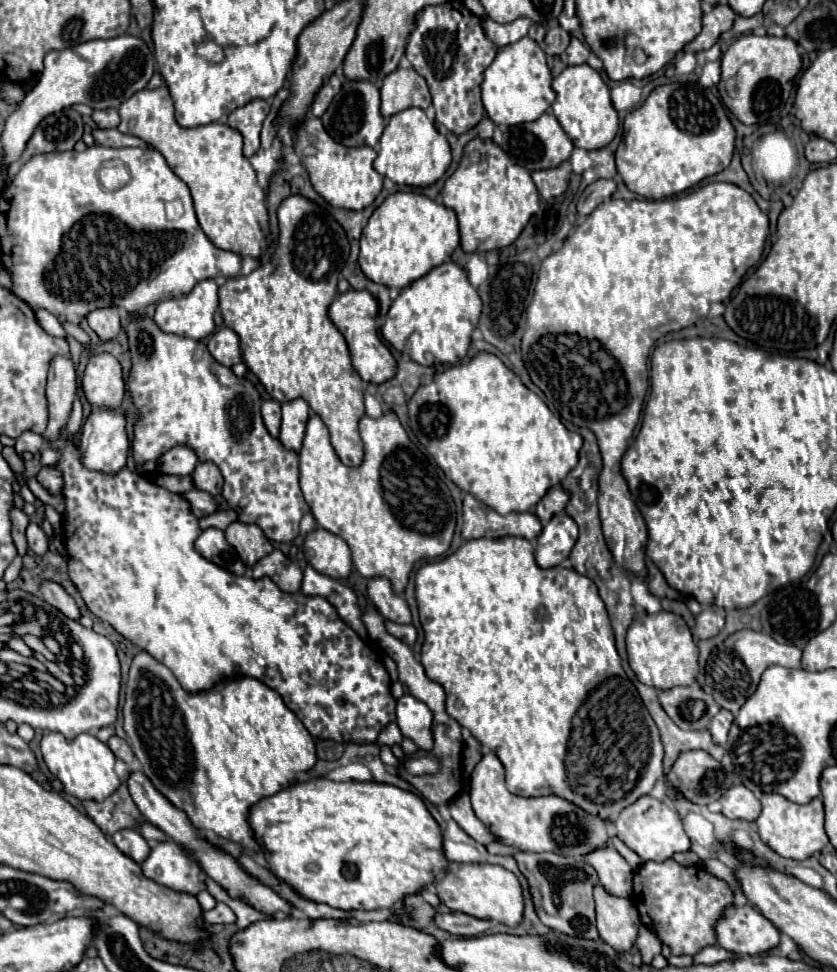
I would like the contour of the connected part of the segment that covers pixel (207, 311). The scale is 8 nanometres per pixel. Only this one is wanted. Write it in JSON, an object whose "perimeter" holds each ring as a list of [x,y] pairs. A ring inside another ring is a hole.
{"perimeter":[[[202,280],[200,284],[194,286],[194,290],[182,298],[166,300],[156,306],[154,322],[162,332],[176,334],[176,336],[186,336],[194,340],[204,340],[214,332],[214,312],[218,308],[218,286],[214,280]]]}

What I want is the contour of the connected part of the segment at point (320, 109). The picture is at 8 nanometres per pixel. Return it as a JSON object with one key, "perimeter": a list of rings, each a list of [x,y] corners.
{"perimeter":[[[332,74],[332,78],[330,78],[324,86],[320,86],[320,90],[316,92],[316,96],[314,96],[308,112],[310,112],[312,116],[318,116],[318,118],[320,118],[320,116],[326,112],[326,108],[330,106],[334,94],[340,90],[340,84],[342,84],[342,80],[340,80],[336,74]]]}

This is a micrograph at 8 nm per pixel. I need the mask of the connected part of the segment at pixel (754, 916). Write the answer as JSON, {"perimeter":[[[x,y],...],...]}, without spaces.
{"perimeter":[[[732,906],[716,924],[718,946],[740,954],[758,956],[780,946],[780,932],[756,908]]]}

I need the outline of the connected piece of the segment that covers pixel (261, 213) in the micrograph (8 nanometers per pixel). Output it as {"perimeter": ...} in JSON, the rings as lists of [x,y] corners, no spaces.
{"perimeter":[[[162,84],[156,90],[140,90],[120,106],[122,134],[138,136],[154,146],[168,162],[170,170],[186,182],[192,192],[194,210],[200,228],[210,242],[222,250],[234,252],[242,258],[250,256],[266,260],[272,256],[270,222],[266,212],[266,194],[256,180],[248,158],[242,154],[242,136],[234,128],[212,122],[198,128],[182,128],[174,120],[174,106],[168,88]]]}

